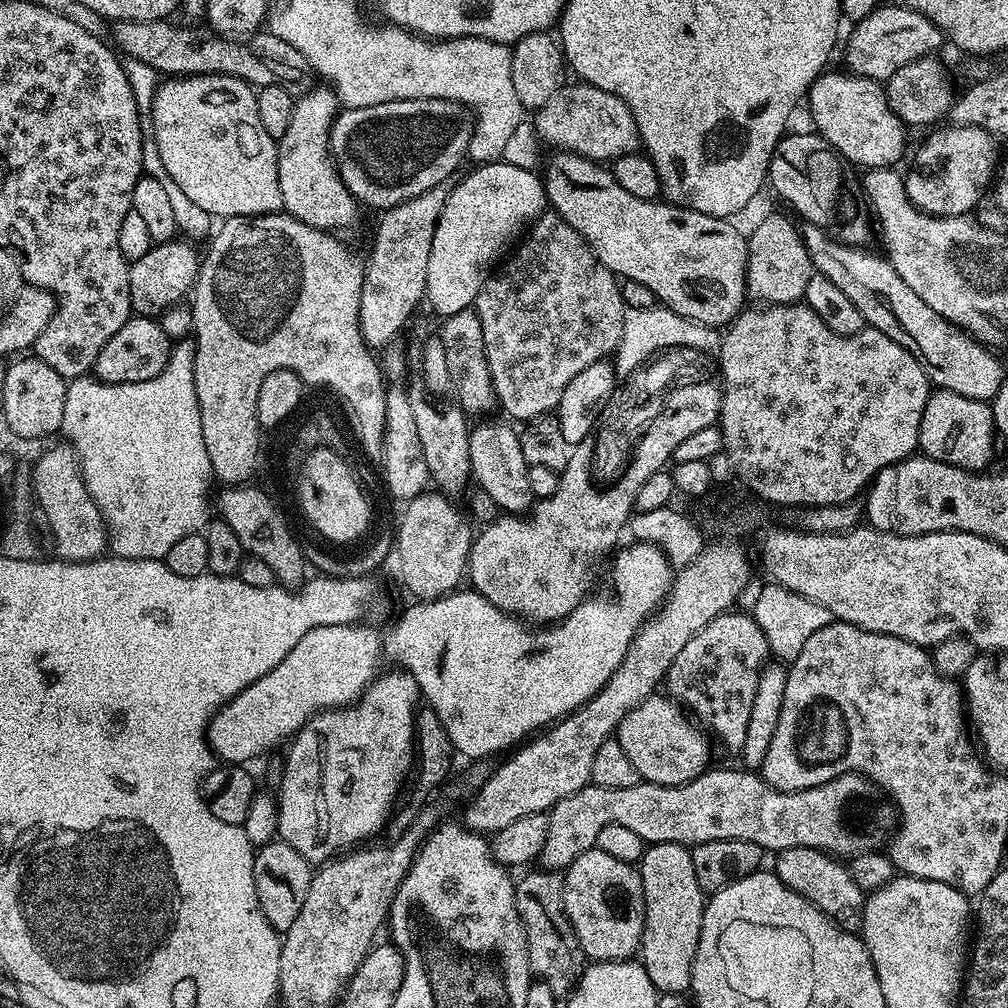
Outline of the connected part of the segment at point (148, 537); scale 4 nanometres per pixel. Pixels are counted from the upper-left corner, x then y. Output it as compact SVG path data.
M184 338L173 347L170 358L162 370L154 378L146 382L130 382L129 384L107 384L93 378L91 375L79 376L71 381L66 390L66 410L62 410L62 436L80 461L80 473L84 475L86 490L90 498L98 506L105 524L108 525L108 546L111 555L130 558L131 560L163 560L166 554L170 554L171 548L182 538L190 538L195 532L203 533L210 519L210 496L208 500L208 487L214 484L212 467L210 466L210 454L206 454L206 442L202 438L202 418L198 406L198 394L194 390L194 354L196 345L191 339Z

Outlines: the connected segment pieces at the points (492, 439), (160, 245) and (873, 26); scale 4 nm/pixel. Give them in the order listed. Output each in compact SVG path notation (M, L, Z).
M484 418L481 424L471 425L470 438L470 466L472 480L475 486L481 487L494 498L500 510L508 514L524 514L531 509L534 497L530 490L530 482L524 462L524 455L520 449L520 432L512 429L511 423Z
M173 238L153 243L152 249L142 254L142 258L129 263L130 302L135 315L159 318L191 293L196 287L196 275L200 273L202 263L201 253L196 253L196 248L197 245L187 239Z
M888 2L885 8L884 5L878 6L866 18L855 21L853 28L856 29L849 34L848 45L844 48L847 71L854 76L881 82L886 82L897 70L902 70L906 62L939 53L939 48L946 44L944 31L930 22L930 18L895 2Z

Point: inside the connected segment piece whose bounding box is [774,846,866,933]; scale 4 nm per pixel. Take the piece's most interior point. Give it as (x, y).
(827, 883)

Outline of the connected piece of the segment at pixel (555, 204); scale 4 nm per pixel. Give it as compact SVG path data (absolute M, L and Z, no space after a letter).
M557 151L556 156L552 156L543 165L544 172L542 171L542 179L544 182L544 194L547 203L550 205L551 211L556 212L566 222L570 222L570 226L574 226L574 230L578 230L578 234L582 234L582 238L590 246L590 250L596 259L600 261L602 266L606 266L618 278L624 280L633 280L634 282L642 282L642 286L654 290L657 301L671 315L681 316L687 320L691 320L693 324L704 324L708 328L715 328L717 330L723 329L725 326L732 323L737 316L740 315L742 309L746 304L746 293L748 290L748 242L745 233L740 233L738 229L732 225L731 219L723 216L711 216L710 214L702 214L693 208L685 208L681 205L671 202L663 202L659 199L643 200L642 198L634 198L634 194L622 190L622 186L618 186L618 182L614 178L614 174L603 163L588 160L585 156L579 156L573 152Z

